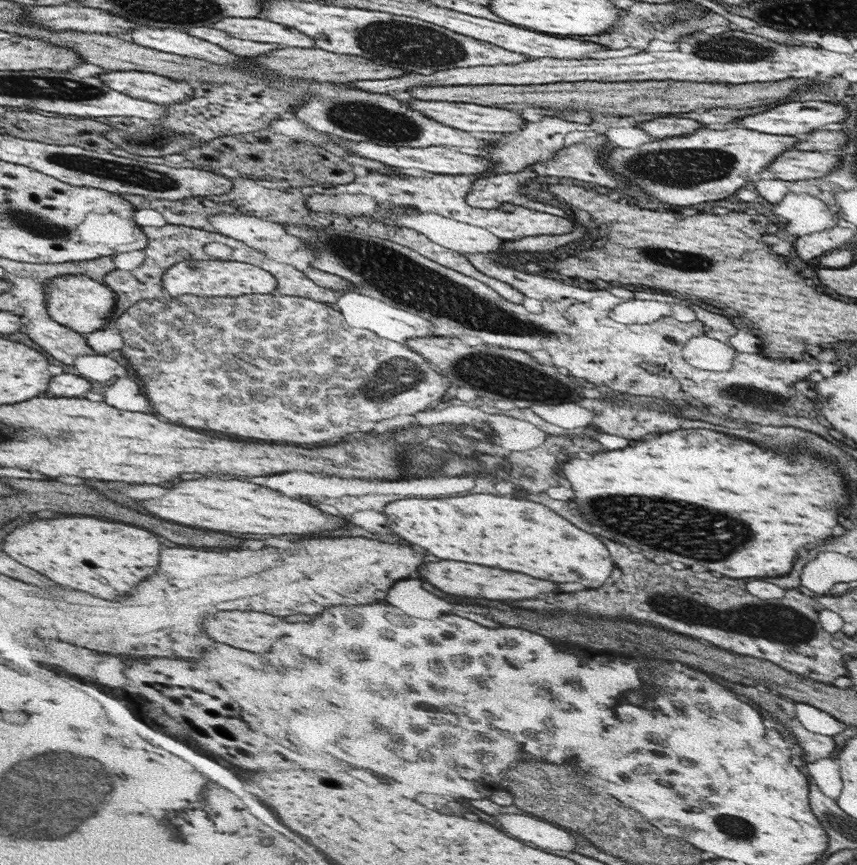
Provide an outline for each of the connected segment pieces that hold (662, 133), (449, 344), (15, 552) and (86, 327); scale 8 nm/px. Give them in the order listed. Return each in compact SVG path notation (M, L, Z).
M667 116L640 123L644 132L657 139L672 138L673 136L684 136L692 134L699 128L704 128L704 123L698 122L686 116Z
M429 336L428 338L408 338L406 346L414 349L421 354L428 362L431 362L434 368L442 373L449 383L458 385L462 388L471 388L480 396L488 396L492 400L508 400L513 402L516 408L531 408L534 405L544 404L564 404L565 402L579 403L584 399L584 388L586 388L586 379L581 379L570 373L562 373L554 365L540 364L535 358L532 358L527 352L514 349L503 349L502 347L492 347L490 345L466 345L462 340L454 337Z
M54 518L34 520L8 530L2 551L50 580L98 598L118 598L128 594L146 576L158 570L162 544L154 534L128 528L124 524L102 522L98 518Z
M81 274L55 276L45 286L45 296L47 313L62 326L81 335L107 326L117 302L117 295L109 286Z

